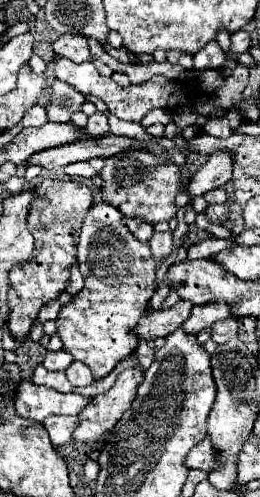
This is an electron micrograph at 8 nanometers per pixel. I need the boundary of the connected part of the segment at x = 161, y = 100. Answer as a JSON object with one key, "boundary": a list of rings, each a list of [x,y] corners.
{"boundary":[[[53,55],[57,59],[57,65],[55,65],[55,77],[59,81],[65,81],[67,85],[71,85],[73,89],[85,93],[85,95],[95,95],[99,97],[107,109],[111,113],[115,113],[119,119],[123,121],[135,121],[139,123],[151,109],[155,107],[161,107],[161,109],[177,109],[181,103],[185,103],[185,87],[179,85],[175,79],[167,79],[163,75],[155,75],[151,77],[149,81],[145,83],[139,83],[139,85],[129,85],[129,87],[119,87],[111,77],[103,77],[101,73],[97,73],[93,61],[87,61],[87,63],[73,63],[65,57],[59,57],[59,55]]]}

